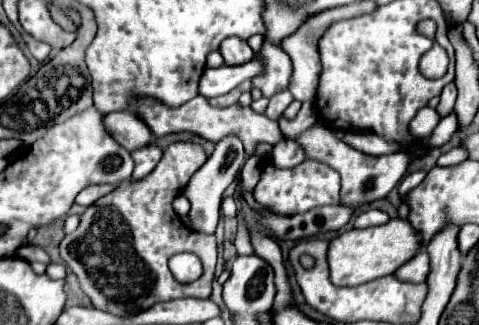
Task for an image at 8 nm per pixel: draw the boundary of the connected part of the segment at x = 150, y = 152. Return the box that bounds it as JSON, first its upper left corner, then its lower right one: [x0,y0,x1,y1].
[132,142,162,180]

